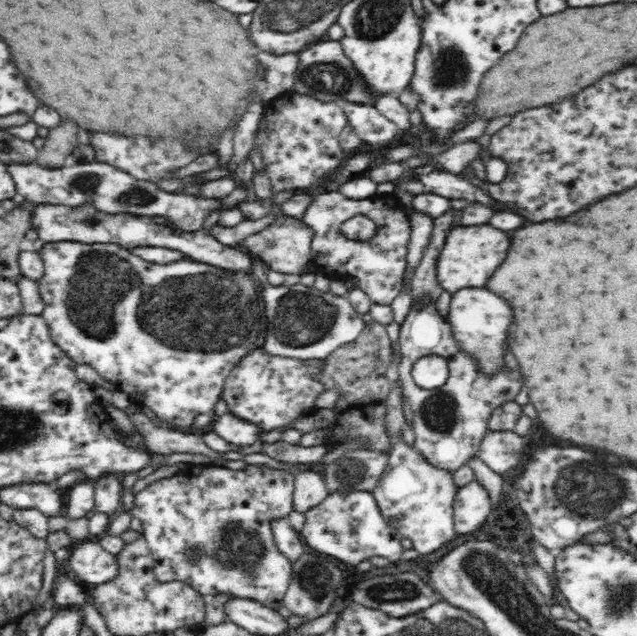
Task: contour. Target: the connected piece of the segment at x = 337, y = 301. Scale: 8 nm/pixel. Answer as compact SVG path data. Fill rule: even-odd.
M262 278L264 288L264 314L265 314L265 340L262 342L264 351L272 355L282 355L284 357L296 357L296 359L324 359L332 354L339 346L352 342L359 338L365 330L367 318L364 318L352 307L346 295L338 296L330 290L322 291L316 287L304 286L297 283L292 286L270 286Z

